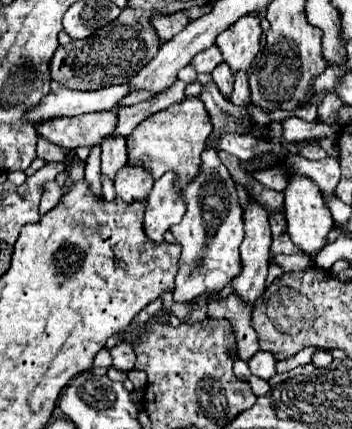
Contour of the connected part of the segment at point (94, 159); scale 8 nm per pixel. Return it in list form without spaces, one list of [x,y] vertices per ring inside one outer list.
[[[94,145],[88,159],[86,159],[86,181],[88,185],[92,185],[92,193],[98,195],[98,199],[102,197],[102,183],[100,183],[102,175],[100,175],[100,145]]]

